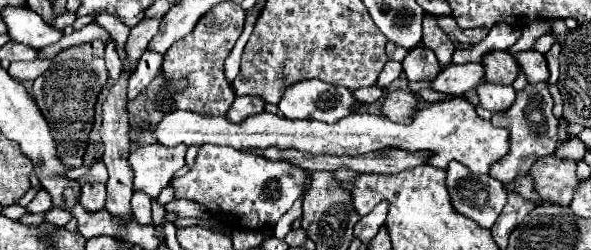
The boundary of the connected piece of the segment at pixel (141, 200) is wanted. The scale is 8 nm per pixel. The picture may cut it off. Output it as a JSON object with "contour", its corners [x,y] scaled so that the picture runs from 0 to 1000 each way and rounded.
{"contour":[[[227,776],[223,784],[223,864],[237,904],[257,904],[257,840],[254,840],[254,800],[247,776]]]}

